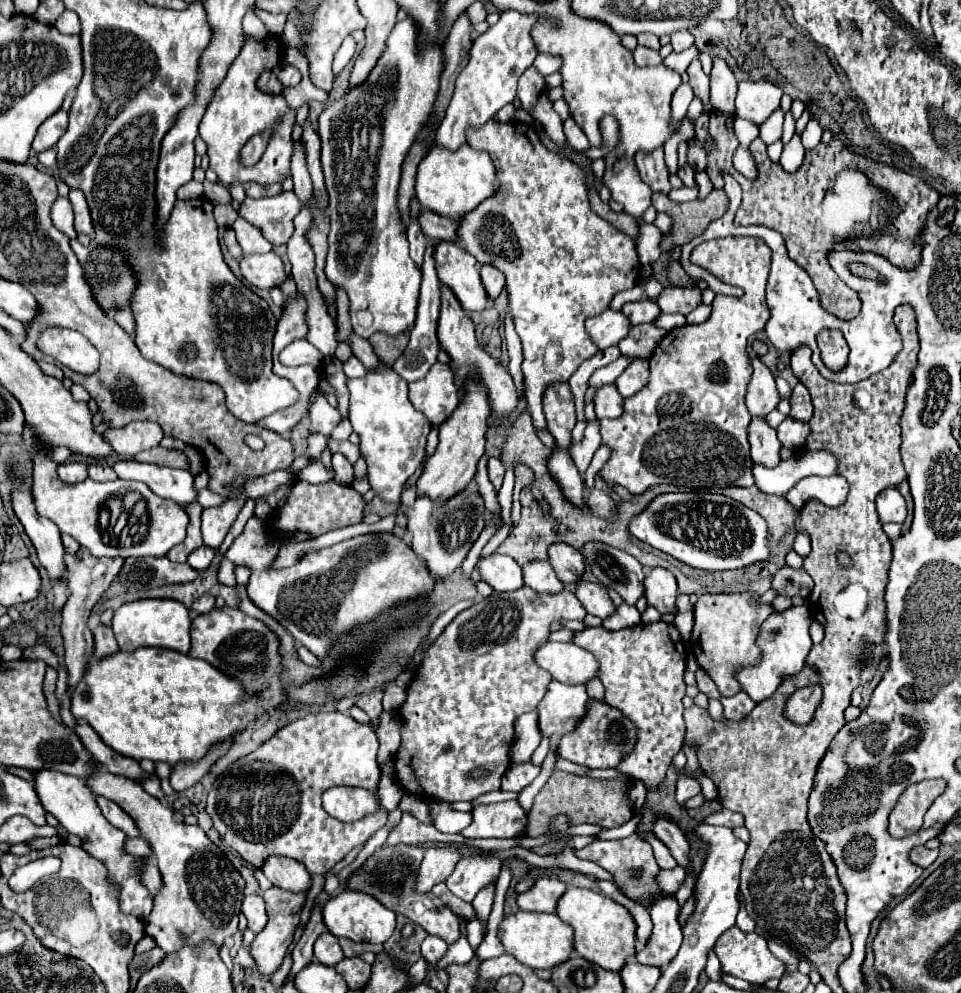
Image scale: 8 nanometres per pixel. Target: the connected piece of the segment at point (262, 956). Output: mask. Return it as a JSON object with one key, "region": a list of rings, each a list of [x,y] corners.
{"region":[[[277,886],[269,888],[265,894],[265,904],[267,904],[267,914],[269,914],[269,922],[267,926],[263,928],[261,934],[255,936],[255,940],[251,942],[251,956],[257,964],[257,970],[261,976],[271,976],[273,972],[279,970],[285,954],[287,954],[287,948],[289,944],[293,942],[293,934],[299,926],[299,920],[301,920],[301,912],[305,908],[305,902],[307,902],[307,892],[303,890],[303,894],[291,894],[291,890],[281,890]]]}

